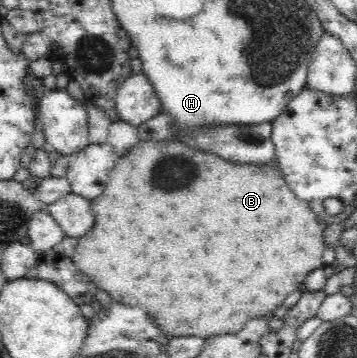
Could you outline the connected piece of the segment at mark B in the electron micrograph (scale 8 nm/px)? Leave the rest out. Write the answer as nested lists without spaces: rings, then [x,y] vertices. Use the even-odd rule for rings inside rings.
[[[139,140],[127,155],[119,157],[115,169],[110,171],[107,191],[103,191],[95,201],[91,200],[91,211],[95,215],[93,229],[79,239],[75,245],[72,263],[84,276],[89,277],[97,289],[103,289],[109,293],[109,297],[117,303],[145,305],[145,313],[155,321],[155,325],[165,331],[171,337],[197,337],[208,338],[218,336],[219,333],[236,334],[250,319],[267,316],[283,306],[285,298],[293,291],[299,290],[303,279],[313,271],[322,268],[323,255],[323,231],[325,224],[317,221],[315,214],[307,203],[295,201],[295,194],[287,189],[287,182],[281,176],[279,167],[251,165],[233,165],[218,155],[209,152],[201,152],[185,145],[181,141],[143,141]],[[163,193],[173,203],[175,209],[163,209]]]

